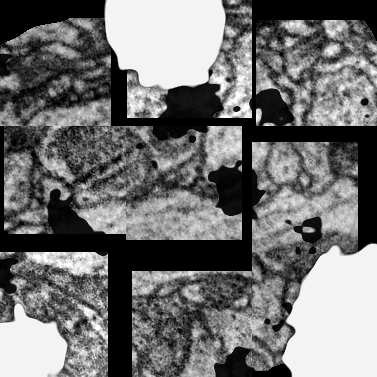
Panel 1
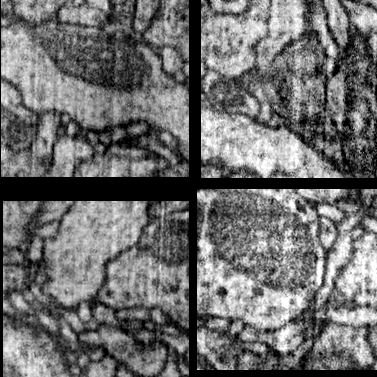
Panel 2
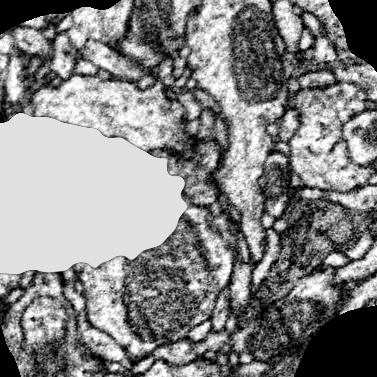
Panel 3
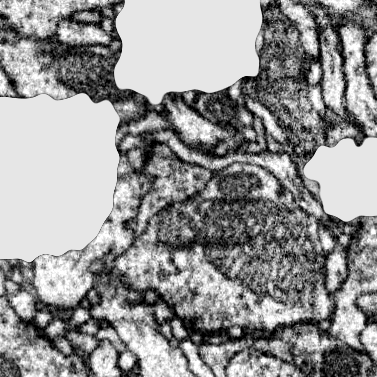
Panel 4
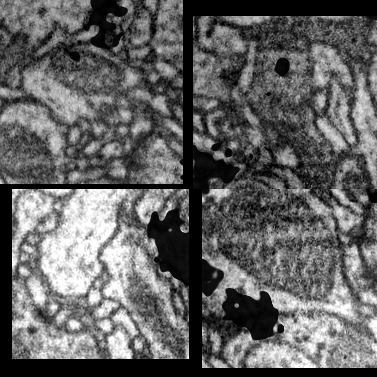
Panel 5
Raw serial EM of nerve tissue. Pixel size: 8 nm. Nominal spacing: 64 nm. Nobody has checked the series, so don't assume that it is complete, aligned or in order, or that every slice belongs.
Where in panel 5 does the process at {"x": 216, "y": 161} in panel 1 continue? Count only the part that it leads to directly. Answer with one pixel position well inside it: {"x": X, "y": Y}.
{"x": 69, "y": 257}

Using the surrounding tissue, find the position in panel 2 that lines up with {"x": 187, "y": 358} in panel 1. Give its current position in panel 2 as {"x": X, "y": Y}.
{"x": 285, "y": 52}

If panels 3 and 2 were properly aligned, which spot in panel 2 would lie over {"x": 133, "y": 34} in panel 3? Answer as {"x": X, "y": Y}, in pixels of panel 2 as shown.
{"x": 25, "y": 161}

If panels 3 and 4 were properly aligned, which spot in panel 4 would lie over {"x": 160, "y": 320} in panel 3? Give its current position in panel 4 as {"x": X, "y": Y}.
{"x": 296, "y": 270}

